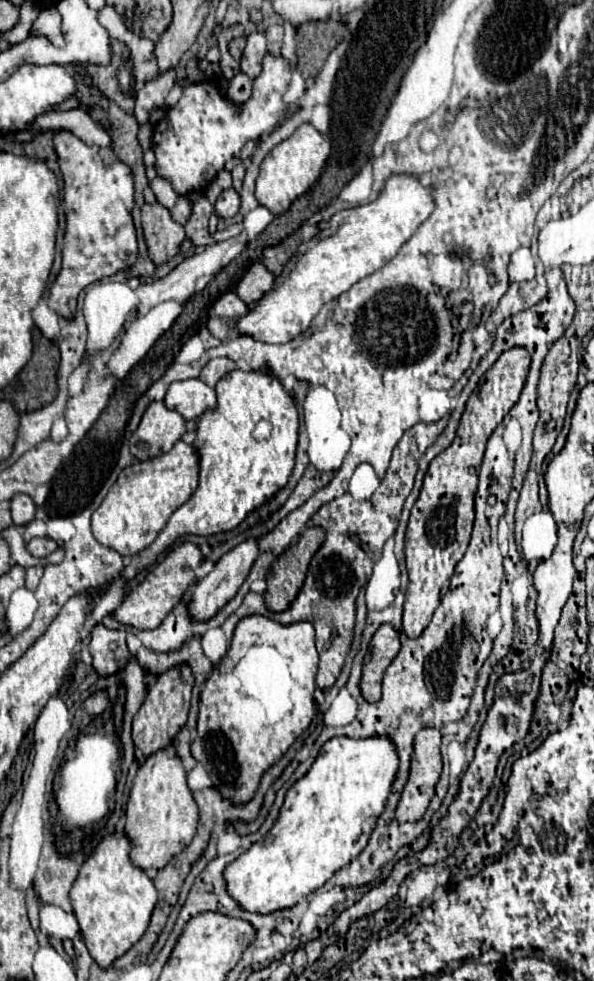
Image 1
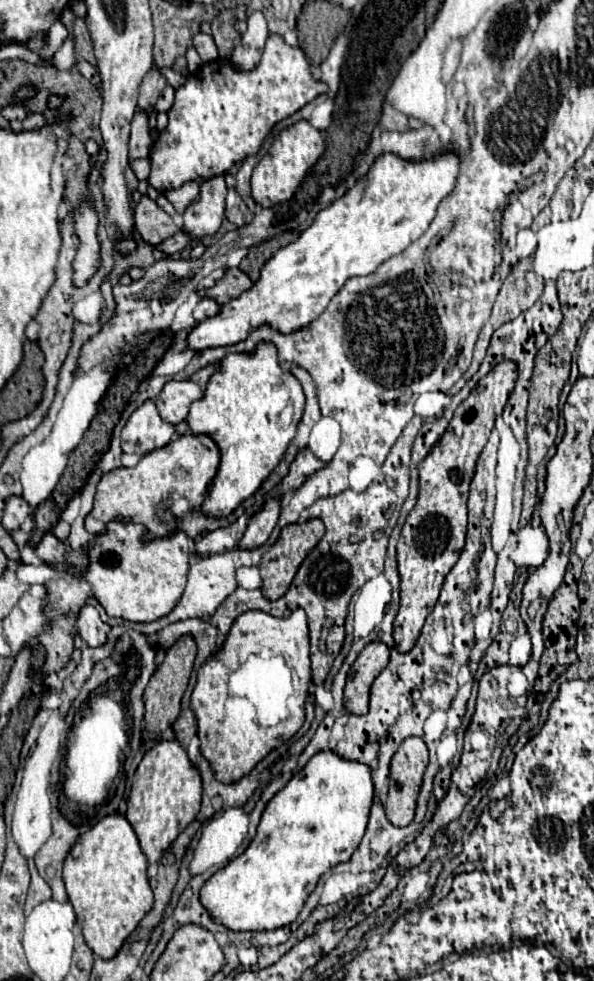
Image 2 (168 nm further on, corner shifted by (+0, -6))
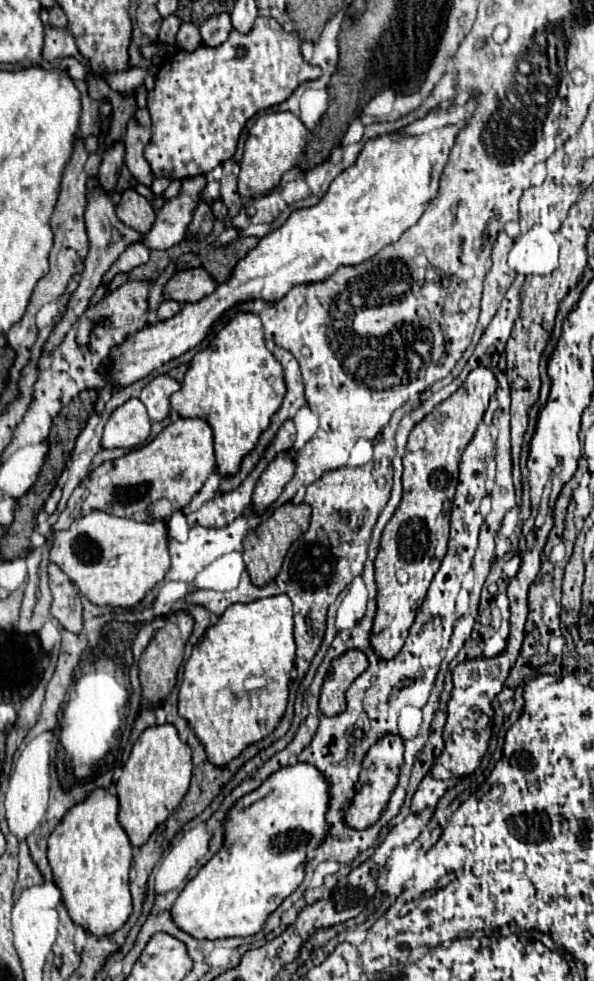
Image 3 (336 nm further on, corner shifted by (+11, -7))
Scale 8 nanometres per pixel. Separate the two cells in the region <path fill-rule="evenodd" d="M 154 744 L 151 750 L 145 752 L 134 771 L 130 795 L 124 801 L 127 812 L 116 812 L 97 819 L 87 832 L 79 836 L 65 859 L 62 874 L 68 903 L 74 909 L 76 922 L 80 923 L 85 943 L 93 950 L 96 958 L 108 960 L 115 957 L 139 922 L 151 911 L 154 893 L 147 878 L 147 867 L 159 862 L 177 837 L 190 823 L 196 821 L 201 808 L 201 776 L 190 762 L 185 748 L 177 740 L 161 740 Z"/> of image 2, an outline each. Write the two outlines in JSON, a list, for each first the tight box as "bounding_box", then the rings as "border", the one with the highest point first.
[{"bounding_box":[123,740,202,865],"border":[[[177,740],[154,742],[154,747],[145,752],[137,770],[134,771],[133,785],[130,795],[124,801],[124,807],[127,805],[127,812],[123,815],[129,821],[148,865],[158,863],[162,855],[171,848],[173,842],[187,829],[190,823],[196,821],[197,814],[201,808],[202,802],[202,782],[196,766],[192,765],[184,747]]]},{"bounding_box":[62,812,154,960],"border":[[[121,812],[97,819],[87,832],[79,836],[67,855],[62,874],[68,903],[74,909],[76,922],[80,923],[85,943],[93,950],[96,958],[108,960],[115,957],[139,926],[139,922],[153,908],[154,893],[147,878],[147,867],[148,861],[141,850],[137,835]]]}]

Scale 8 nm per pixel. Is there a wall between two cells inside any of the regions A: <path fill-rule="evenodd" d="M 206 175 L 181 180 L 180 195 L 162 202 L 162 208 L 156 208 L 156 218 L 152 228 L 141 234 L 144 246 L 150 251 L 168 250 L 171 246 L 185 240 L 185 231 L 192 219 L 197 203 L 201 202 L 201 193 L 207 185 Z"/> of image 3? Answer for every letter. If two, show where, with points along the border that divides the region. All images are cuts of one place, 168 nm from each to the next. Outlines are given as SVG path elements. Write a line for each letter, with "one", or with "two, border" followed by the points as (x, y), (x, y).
A: one

